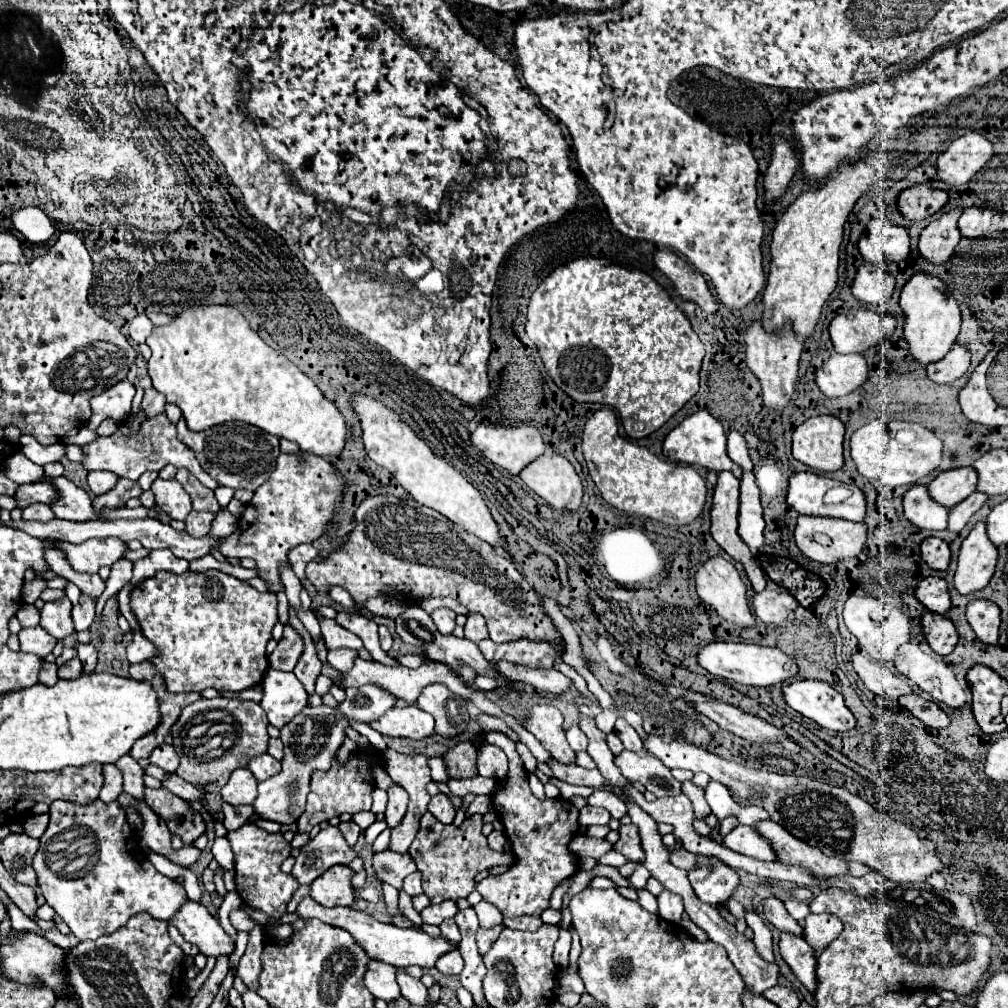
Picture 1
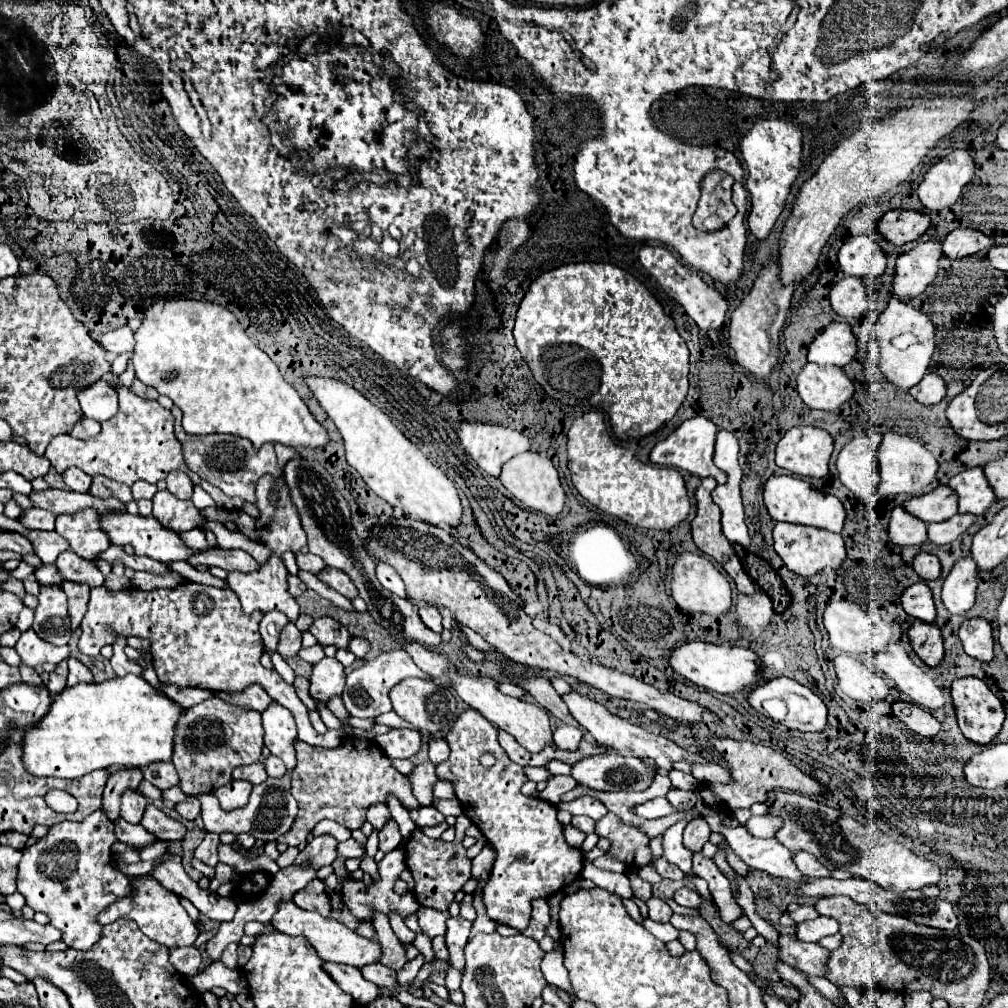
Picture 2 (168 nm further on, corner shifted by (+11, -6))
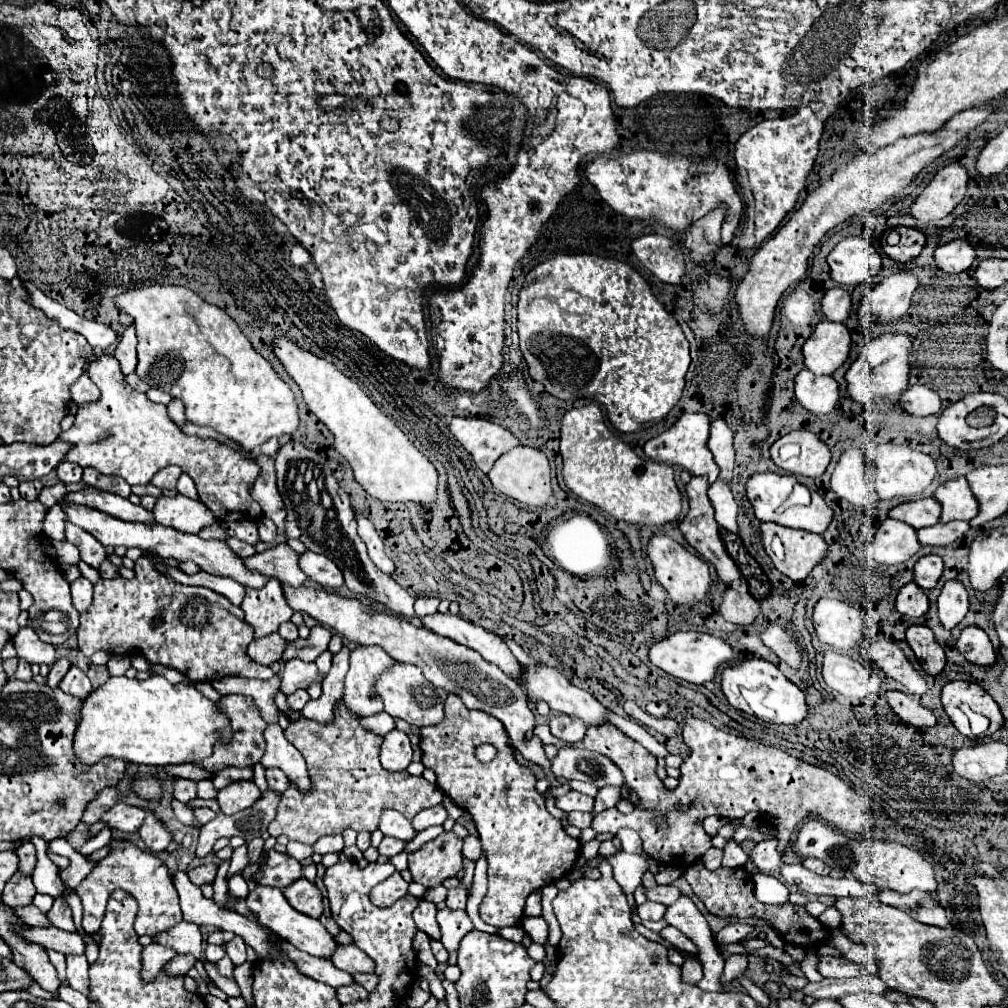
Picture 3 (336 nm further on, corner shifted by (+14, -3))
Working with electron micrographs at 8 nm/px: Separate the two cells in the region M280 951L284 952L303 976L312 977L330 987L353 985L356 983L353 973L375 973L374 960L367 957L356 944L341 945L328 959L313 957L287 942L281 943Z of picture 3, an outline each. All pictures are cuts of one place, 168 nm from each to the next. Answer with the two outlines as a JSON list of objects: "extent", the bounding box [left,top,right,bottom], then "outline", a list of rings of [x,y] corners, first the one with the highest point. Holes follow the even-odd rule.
[{"extent":[280,942,356,988],"outline":[[[287,942],[281,943],[280,951],[284,952],[284,955],[295,964],[303,976],[312,977],[315,981],[335,988],[347,987],[347,985],[356,983],[353,973],[338,969],[336,965],[331,964],[331,958],[313,957]]]},{"extent":[331,945,375,973],"outline":[[[341,945],[335,949],[331,957],[331,964],[348,973],[375,973],[375,962],[367,957],[361,949],[353,945]]]}]

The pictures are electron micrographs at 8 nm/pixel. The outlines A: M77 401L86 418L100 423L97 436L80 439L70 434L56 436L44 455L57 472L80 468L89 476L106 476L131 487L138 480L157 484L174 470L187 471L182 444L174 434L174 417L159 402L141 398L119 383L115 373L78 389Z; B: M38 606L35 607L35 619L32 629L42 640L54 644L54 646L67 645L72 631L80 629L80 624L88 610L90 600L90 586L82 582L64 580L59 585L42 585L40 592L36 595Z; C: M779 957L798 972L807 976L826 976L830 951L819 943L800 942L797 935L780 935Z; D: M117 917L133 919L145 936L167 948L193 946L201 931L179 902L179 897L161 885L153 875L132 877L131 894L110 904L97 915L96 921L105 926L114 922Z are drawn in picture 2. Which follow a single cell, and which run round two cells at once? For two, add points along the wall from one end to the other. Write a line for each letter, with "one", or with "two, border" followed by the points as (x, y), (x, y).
A: two, border (106, 378), (105, 381), (116, 394), (117, 408), (111, 417), (100, 423)
B: two, border (60, 584), (67, 597), (67, 611), (72, 630)
C: one
D: one

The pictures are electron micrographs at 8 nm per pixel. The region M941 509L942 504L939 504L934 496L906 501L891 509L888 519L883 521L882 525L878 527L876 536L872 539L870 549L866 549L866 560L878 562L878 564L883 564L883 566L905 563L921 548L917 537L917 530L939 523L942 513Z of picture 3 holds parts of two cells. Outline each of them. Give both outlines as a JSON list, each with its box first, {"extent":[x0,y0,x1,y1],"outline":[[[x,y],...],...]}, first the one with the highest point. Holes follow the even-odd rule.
[{"extent":[889,497,942,530],"outline":[[[933,497],[916,499],[899,504],[889,512],[889,516],[897,521],[914,527],[914,530],[931,527],[940,522],[942,504]]]},{"extent":[866,518,921,566],"outline":[[[890,518],[878,527],[870,549],[866,549],[866,560],[892,566],[905,563],[921,548],[914,527]]]}]

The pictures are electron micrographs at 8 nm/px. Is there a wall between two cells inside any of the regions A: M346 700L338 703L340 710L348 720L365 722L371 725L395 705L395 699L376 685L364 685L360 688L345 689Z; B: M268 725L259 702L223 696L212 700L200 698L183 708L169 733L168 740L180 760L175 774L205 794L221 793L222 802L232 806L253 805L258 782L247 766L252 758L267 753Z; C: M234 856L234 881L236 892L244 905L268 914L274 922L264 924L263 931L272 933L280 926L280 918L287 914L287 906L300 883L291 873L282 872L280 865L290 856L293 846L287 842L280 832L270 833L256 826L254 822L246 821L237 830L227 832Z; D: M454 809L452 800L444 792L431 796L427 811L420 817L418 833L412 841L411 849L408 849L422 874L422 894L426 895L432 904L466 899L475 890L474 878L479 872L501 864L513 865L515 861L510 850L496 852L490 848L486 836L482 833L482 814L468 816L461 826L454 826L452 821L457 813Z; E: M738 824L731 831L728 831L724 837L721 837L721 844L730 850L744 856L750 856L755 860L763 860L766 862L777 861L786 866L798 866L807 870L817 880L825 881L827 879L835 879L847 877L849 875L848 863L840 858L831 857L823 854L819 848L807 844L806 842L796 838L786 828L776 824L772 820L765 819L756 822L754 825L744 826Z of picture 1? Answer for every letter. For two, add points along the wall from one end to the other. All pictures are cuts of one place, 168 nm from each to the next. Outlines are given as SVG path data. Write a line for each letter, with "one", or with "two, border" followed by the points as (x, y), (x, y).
A: one
B: two, border (246, 767), (238, 767), (229, 776), (227, 782), (221, 788), (221, 792)
C: one
D: two, border (427, 811), (439, 821), (451, 823)
E: two, border (753, 825), (755, 831), (770, 844), (776, 860)

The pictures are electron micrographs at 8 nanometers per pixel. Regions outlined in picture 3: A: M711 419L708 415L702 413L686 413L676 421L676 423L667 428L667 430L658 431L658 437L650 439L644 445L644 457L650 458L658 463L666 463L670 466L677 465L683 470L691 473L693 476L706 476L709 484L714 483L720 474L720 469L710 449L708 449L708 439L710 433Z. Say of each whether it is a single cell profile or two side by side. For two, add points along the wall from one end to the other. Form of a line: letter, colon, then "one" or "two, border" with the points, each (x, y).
A: one

